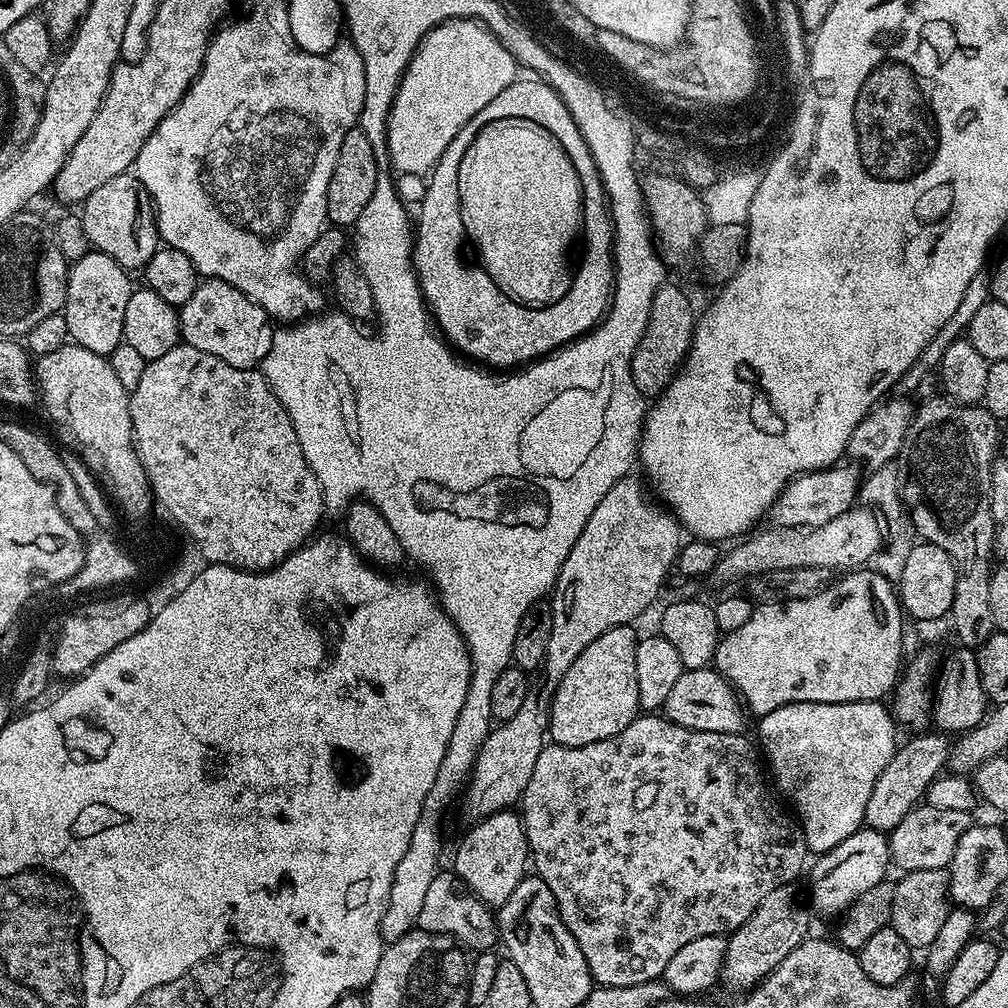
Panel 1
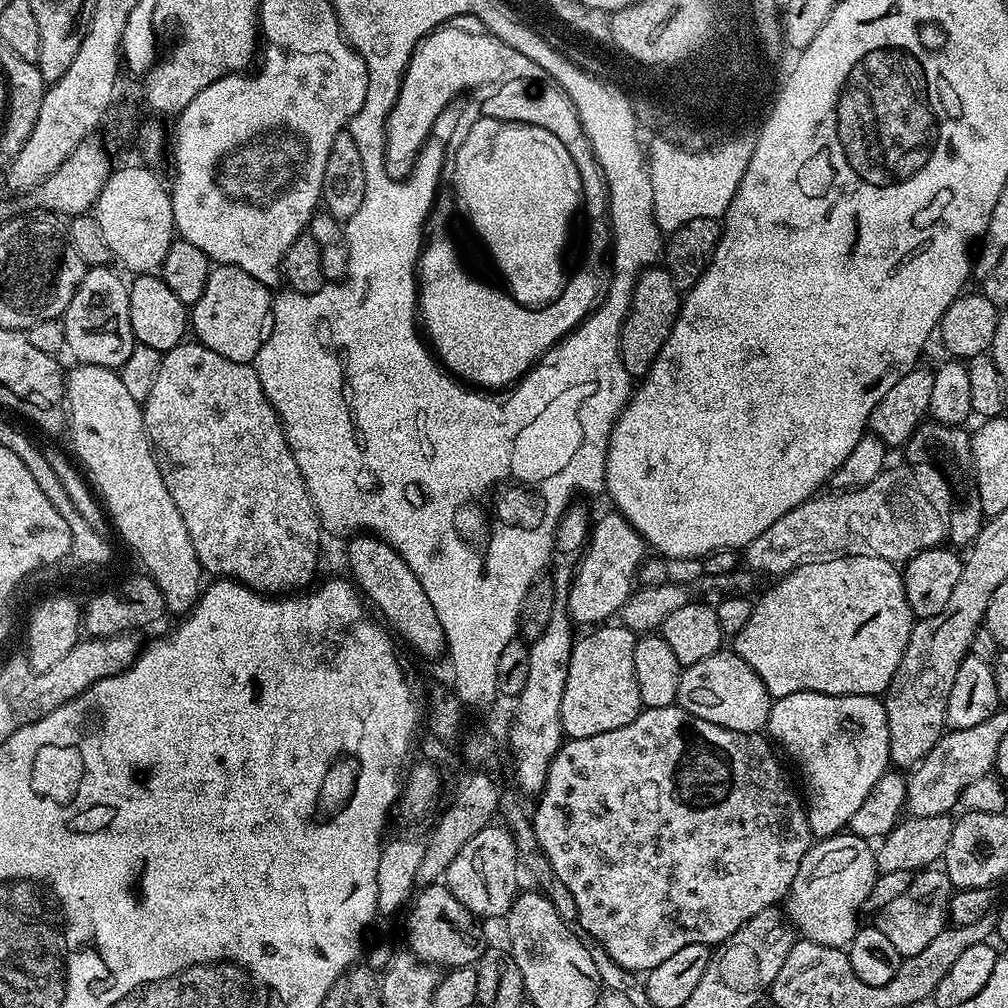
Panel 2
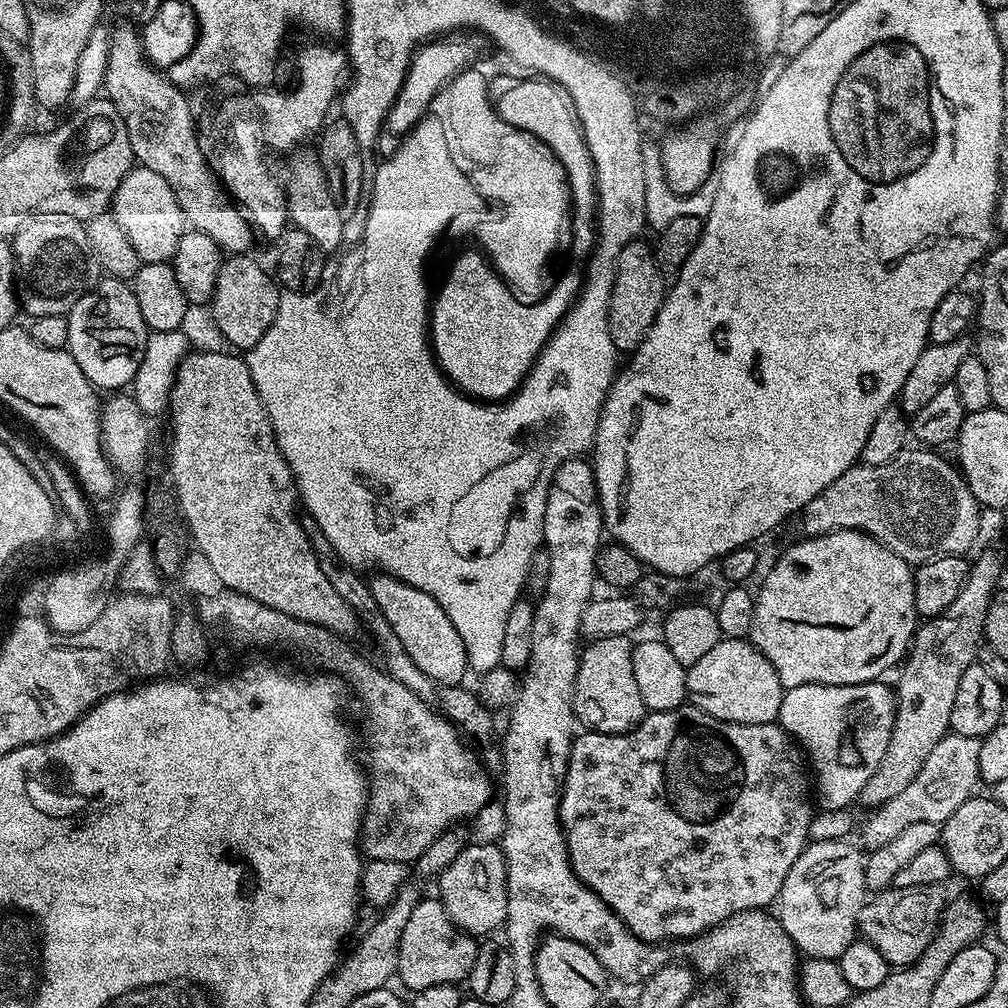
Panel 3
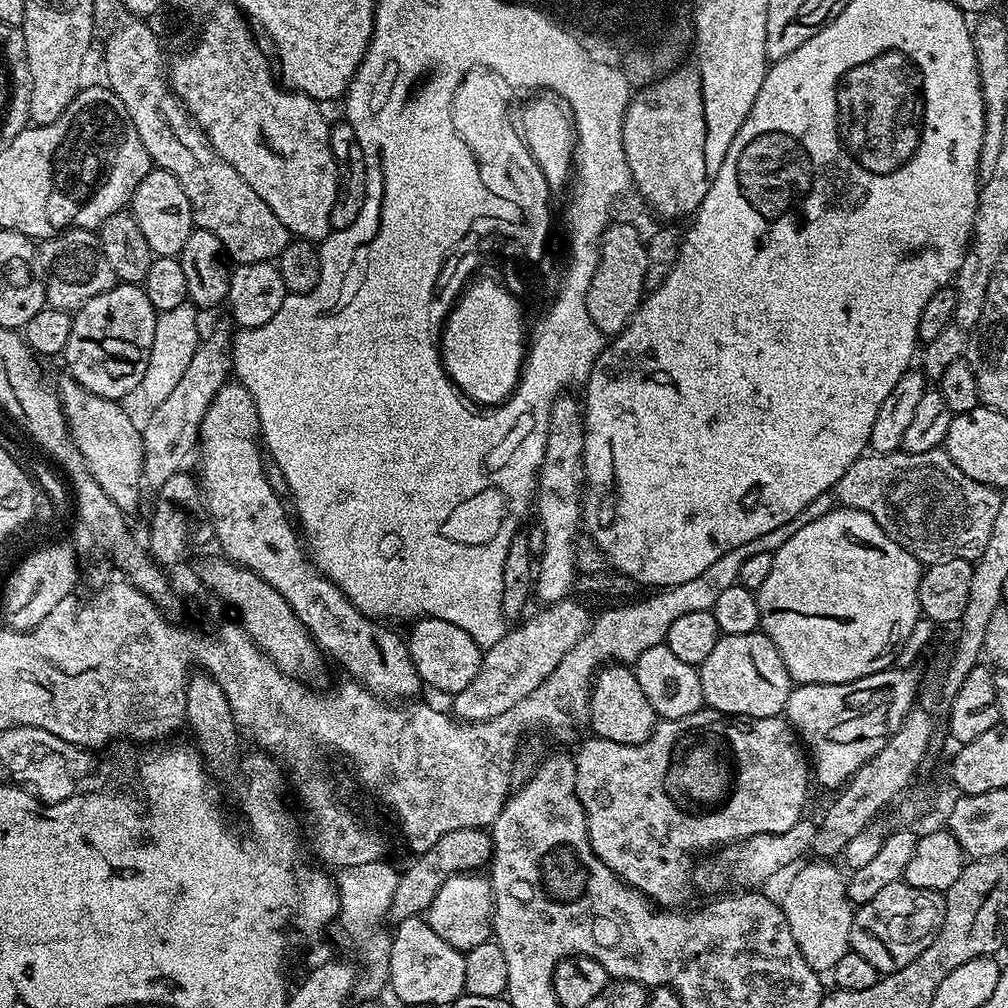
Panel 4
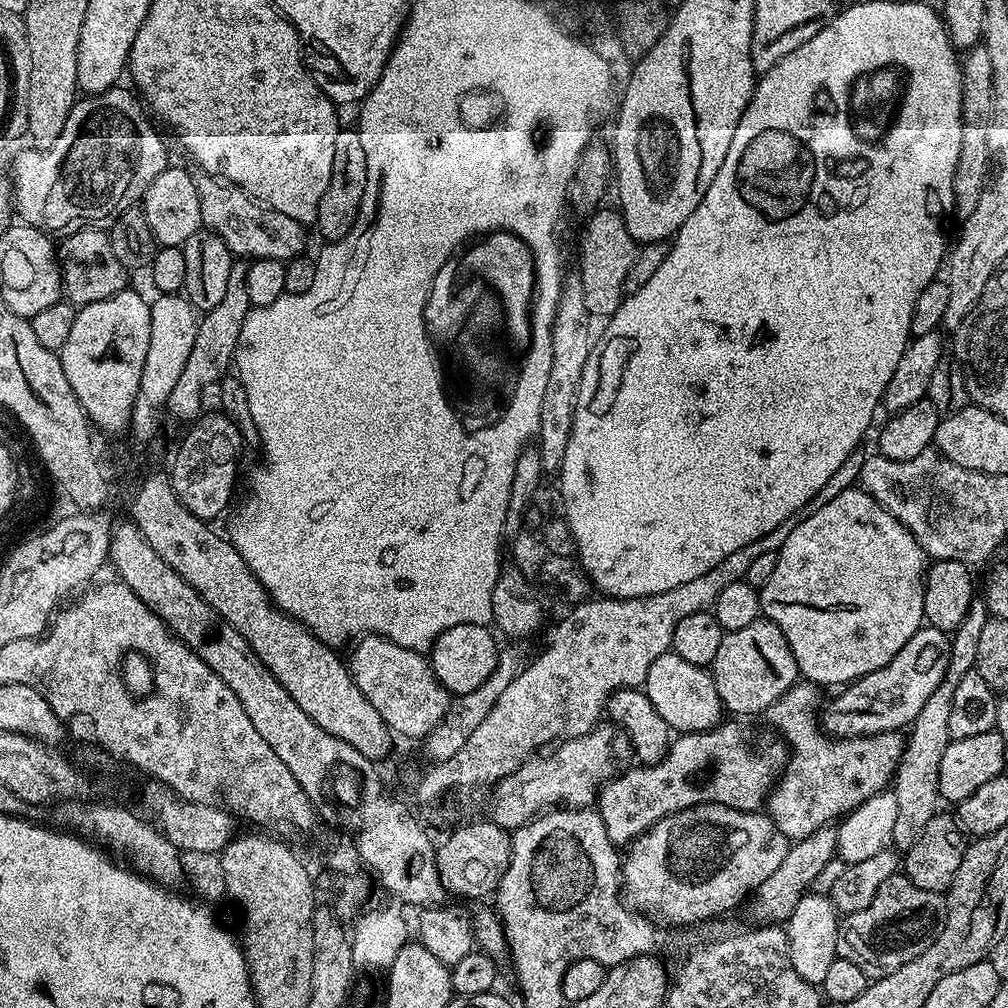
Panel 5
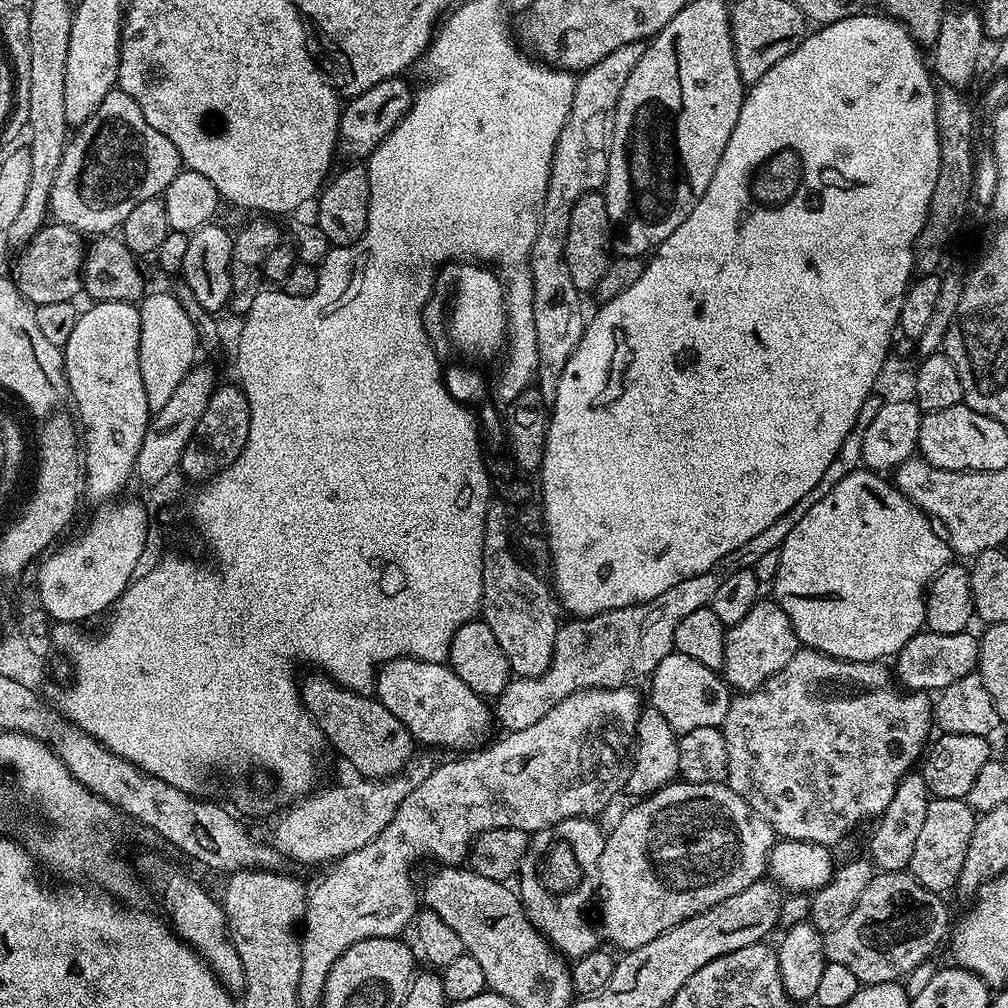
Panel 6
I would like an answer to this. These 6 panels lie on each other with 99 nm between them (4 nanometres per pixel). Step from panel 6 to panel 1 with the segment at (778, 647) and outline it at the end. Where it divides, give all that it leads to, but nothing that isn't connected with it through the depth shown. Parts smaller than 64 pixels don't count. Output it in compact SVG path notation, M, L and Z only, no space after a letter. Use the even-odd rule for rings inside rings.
M715 667L689 668L678 678L674 690L670 690L670 698L666 698L662 709L663 715L673 720L678 726L686 726L690 730L717 732L718 734L740 734L744 729L746 709L736 689L728 679Z

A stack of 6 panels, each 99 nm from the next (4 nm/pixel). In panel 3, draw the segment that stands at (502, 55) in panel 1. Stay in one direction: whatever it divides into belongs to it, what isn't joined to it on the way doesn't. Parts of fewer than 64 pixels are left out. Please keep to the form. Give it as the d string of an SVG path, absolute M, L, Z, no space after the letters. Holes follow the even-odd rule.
M461 30L459 32L445 34L439 38L433 38L416 49L412 62L408 65L408 72L404 76L402 86L394 98L394 102L386 109L382 116L382 127L378 137L378 152L381 152L381 157L390 158L393 156L396 149L400 147L401 139L407 136L417 124L421 123L421 121L429 115L433 98L435 98L459 72L466 67L475 65L477 61L479 61L476 59L479 58L480 51L483 50L484 44L486 45L486 40L483 35L477 34L472 30Z

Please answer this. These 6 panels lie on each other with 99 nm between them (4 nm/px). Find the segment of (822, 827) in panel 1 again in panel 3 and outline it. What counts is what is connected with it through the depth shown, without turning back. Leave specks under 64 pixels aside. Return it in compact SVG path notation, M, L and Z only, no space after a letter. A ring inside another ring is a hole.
M880 680L865 684L807 684L787 689L780 707L779 725L797 745L808 751L812 768L816 771L814 800L825 812L851 809L860 799L862 786L878 770L882 754L886 754L886 742L890 742L892 727L896 721L896 693Z

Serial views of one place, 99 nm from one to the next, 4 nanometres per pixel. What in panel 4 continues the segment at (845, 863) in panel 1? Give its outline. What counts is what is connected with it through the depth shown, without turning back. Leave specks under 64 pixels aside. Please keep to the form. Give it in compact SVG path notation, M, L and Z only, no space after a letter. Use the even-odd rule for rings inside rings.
M820 858L815 862L817 864L795 869L796 877L789 882L788 889L784 892L782 907L786 922L790 922L790 934L794 934L798 950L802 950L802 958L806 958L806 962L815 972L828 974L834 966L838 966L842 954L850 950L848 939L852 929L854 905L848 899L845 873L839 867L836 869L832 865L835 863L827 859Z

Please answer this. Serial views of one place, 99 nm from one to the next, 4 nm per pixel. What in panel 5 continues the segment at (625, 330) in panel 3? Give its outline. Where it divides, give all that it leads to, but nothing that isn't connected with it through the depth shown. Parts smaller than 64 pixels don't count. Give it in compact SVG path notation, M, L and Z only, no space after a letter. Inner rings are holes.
M601 207L593 211L584 228L584 237L580 240L580 269L578 275L586 298L586 310L593 318L611 318L618 310L624 291L624 279L634 266L638 251L638 241L626 230L624 218L619 211Z

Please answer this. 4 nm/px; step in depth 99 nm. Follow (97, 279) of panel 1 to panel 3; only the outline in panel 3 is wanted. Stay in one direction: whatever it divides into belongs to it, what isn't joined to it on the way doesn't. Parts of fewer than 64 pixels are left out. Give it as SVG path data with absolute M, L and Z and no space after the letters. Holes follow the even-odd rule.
M101 279L96 287L78 298L67 317L70 326L67 349L74 362L82 366L82 374L86 374L97 390L127 389L138 374L138 366L142 366L150 335L142 310L138 310L135 291L125 281Z

